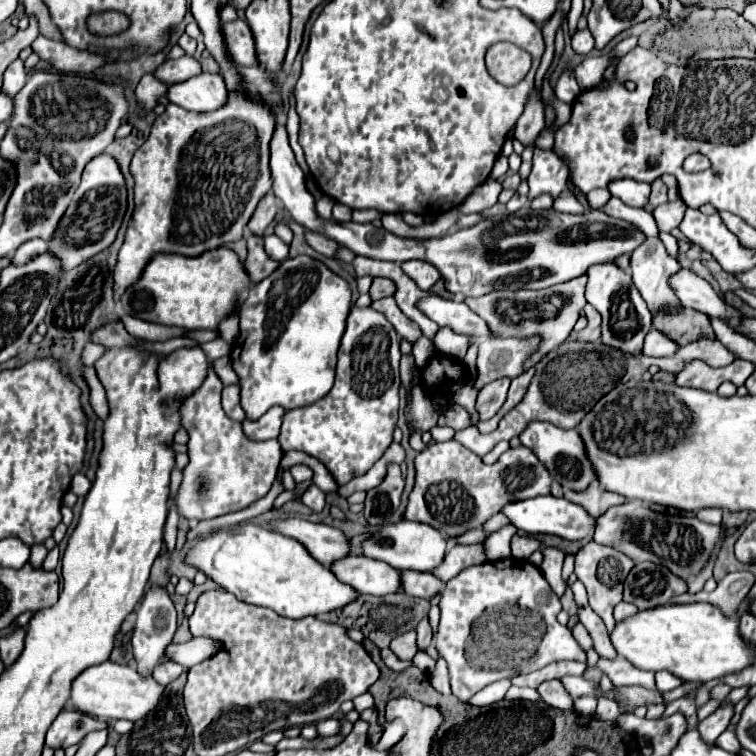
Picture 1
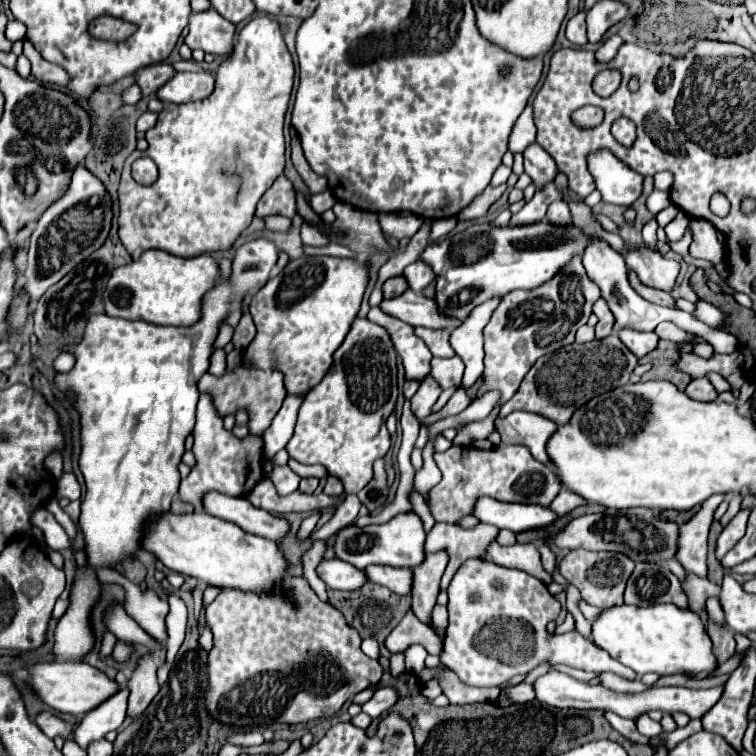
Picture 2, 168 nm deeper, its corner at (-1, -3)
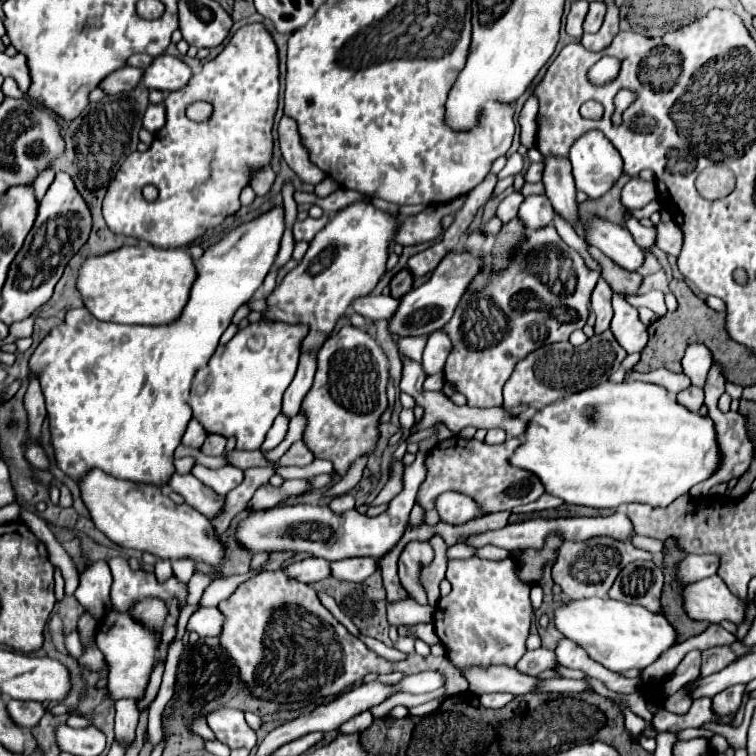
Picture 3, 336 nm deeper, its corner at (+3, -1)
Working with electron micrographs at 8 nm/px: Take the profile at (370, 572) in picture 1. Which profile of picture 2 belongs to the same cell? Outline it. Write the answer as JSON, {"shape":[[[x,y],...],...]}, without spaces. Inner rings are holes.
{"shape":[[[341,559],[321,561],[317,573],[327,583],[329,589],[339,589],[339,591],[357,591],[369,581],[363,569],[357,569]]]}

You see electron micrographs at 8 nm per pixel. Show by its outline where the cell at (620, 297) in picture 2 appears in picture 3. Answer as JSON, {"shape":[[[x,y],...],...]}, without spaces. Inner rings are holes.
{"shape":[[[545,157],[543,159],[543,183],[545,195],[549,197],[553,209],[561,213],[569,223],[579,221],[577,201],[575,201],[575,183],[571,175],[571,163],[567,157]]]}

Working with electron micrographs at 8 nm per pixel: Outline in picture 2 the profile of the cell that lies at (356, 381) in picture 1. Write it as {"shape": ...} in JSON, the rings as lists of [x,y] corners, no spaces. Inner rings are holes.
{"shape":[[[357,317],[323,381],[311,389],[299,407],[295,433],[287,443],[289,457],[305,465],[323,465],[341,479],[347,493],[359,493],[373,479],[373,463],[391,447],[385,421],[397,401],[397,353],[389,333]]]}

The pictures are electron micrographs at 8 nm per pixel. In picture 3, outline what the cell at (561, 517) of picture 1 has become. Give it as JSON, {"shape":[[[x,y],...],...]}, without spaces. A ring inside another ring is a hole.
{"shape":[[[441,493],[435,499],[435,509],[439,519],[451,525],[463,525],[473,517],[479,517],[479,507],[475,507],[473,499],[459,493]]]}

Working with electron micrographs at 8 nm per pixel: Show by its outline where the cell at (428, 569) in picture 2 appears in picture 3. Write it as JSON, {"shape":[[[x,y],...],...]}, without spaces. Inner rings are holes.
{"shape":[[[411,541],[399,555],[399,579],[407,593],[419,603],[425,605],[427,597],[423,595],[423,587],[419,587],[419,565],[427,565],[433,559],[433,547],[425,541]]]}

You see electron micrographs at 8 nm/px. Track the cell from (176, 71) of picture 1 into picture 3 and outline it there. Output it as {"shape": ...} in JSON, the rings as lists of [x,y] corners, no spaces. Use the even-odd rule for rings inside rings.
{"shape":[[[121,67],[117,71],[113,71],[111,75],[107,75],[99,87],[109,95],[109,93],[119,93],[119,91],[131,91],[131,87],[135,87],[143,77],[143,71],[141,69],[135,69],[135,67]]]}

